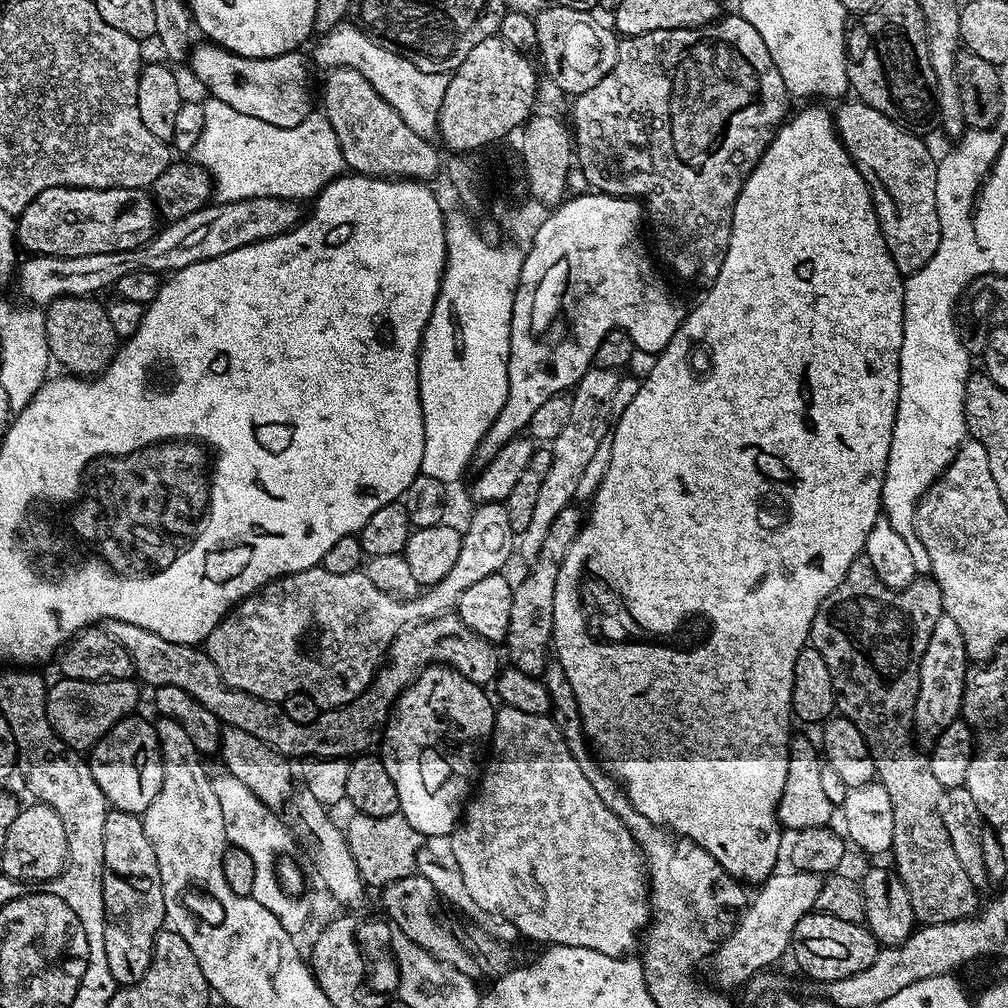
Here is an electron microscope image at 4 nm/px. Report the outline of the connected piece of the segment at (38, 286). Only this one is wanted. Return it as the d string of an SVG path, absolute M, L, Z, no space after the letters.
M184 217L163 225L143 247L134 250L79 255L78 258L33 255L26 259L17 267L16 279L21 294L28 299L25 301L31 305L44 308L62 296L92 296L104 288L111 289L126 274L140 269L157 274L184 269Z

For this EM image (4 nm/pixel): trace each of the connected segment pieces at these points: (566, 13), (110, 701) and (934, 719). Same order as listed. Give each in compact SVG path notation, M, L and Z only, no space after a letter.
M557 2L535 13L536 48L544 59L542 72L547 80L558 86L561 94L579 94L598 86L616 65L618 36L611 27L599 24L592 12L572 10Z
M63 678L57 679L57 684L53 683L48 689L48 701L46 702L46 710L50 718L50 726L62 737L71 748L77 750L90 750L102 737L111 730L111 728L118 723L119 720L124 719L125 716L131 716L137 711L136 703L140 700L141 685L135 679L130 680L66 680Z
M940 616L930 634L926 654L922 654L914 721L915 731L919 735L921 732L929 742L935 741L961 715L964 706L964 678L969 671L970 661L966 654L962 630L958 630L958 622L954 622L954 618L949 616Z

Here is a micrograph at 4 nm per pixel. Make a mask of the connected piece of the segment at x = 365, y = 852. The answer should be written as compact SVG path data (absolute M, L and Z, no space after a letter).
M356 812L352 816L348 826L345 825L344 833L357 870L365 883L385 886L415 873L417 852L426 838L414 826L410 826L403 815L396 813L386 818L370 818L369 815Z

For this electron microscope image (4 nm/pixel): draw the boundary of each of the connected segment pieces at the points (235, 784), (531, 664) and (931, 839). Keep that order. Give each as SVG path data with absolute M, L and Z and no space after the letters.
M222 772L220 776L213 777L212 785L218 797L218 806L221 807L222 822L229 845L242 848L254 861L254 885L251 896L266 907L288 933L293 936L303 933L309 914L308 901L305 897L285 893L276 879L278 856L291 853L289 851L294 844L296 846L295 835L292 836L289 828L278 816L280 814L262 803L248 786L239 782L238 778Z
M570 503L555 516L554 522L546 529L546 538L542 541L542 550L538 550L535 560L531 561L528 573L521 584L517 583L512 590L510 602L510 624L503 643L508 647L506 660L509 665L522 674L540 676L550 659L552 627L554 626L554 582L558 582L558 570L566 558L570 542L584 526L586 512L583 507Z
M870 740L864 741L876 767L875 779L890 794L891 805L894 806L894 842L890 856L896 859L894 871L909 891L915 919L921 925L930 925L974 916L982 901L976 897L979 896L978 889L970 882L969 875L962 870L943 825L941 805L946 789L939 782L934 782L931 766L926 766L929 757L906 758L890 754L886 748L882 750L882 746L869 748Z

